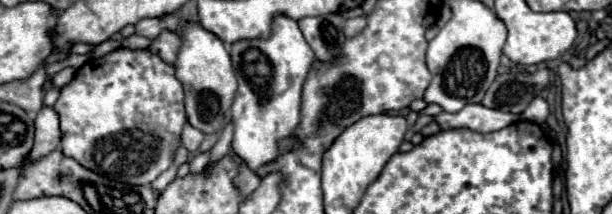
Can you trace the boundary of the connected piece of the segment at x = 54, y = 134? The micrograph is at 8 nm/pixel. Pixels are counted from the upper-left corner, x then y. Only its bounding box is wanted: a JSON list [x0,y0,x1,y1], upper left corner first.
[29,107,61,159]

